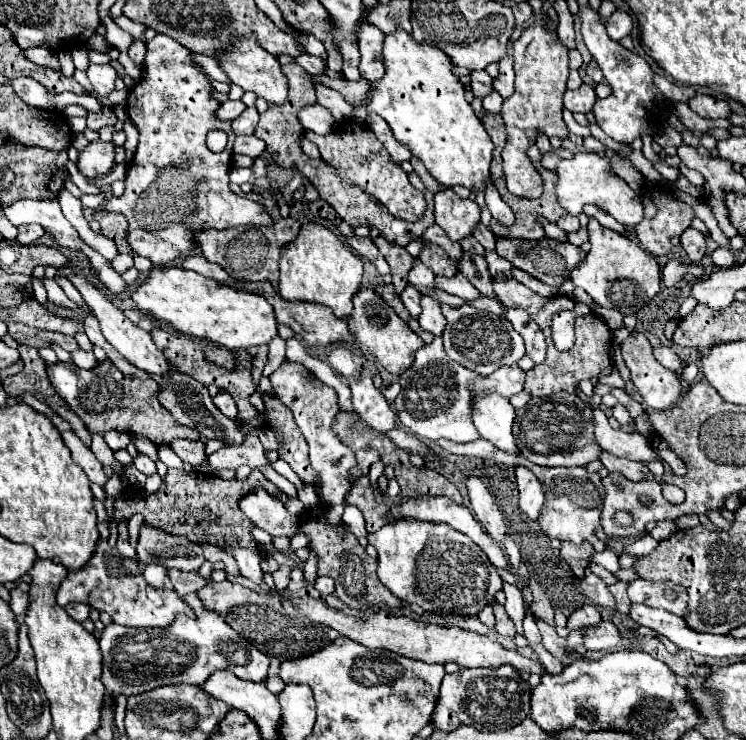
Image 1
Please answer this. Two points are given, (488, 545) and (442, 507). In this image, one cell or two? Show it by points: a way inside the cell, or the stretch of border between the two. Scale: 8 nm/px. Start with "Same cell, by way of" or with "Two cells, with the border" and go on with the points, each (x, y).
Same cell, by way of (464, 522)

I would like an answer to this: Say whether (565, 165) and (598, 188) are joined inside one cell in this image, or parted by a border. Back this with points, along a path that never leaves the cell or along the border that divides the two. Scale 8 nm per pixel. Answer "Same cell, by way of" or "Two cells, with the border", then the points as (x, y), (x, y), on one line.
Same cell, by way of (585, 172)

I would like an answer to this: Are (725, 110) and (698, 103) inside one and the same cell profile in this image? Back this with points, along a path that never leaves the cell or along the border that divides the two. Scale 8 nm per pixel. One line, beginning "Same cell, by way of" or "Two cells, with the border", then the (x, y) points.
Same cell, by way of (712, 109)

